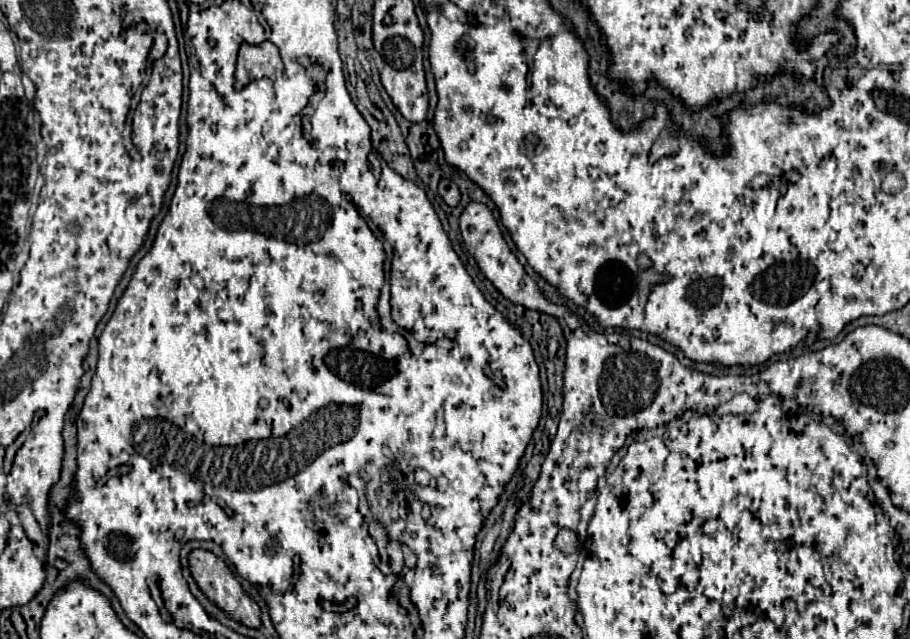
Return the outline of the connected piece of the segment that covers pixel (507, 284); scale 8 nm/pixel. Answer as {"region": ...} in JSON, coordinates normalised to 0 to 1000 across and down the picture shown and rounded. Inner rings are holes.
{"region":[[[522,315],[515,318],[511,324],[511,330],[507,333],[504,355],[507,355],[507,371],[509,371],[509,380],[511,380],[513,393],[522,402],[522,408],[524,408],[526,421],[531,424],[531,430],[544,446],[544,452],[555,468],[559,468],[566,477],[575,477],[577,484],[595,487],[595,490],[605,493],[605,474],[592,459],[592,452],[586,443],[586,437],[577,427],[575,415],[562,396],[562,390],[557,387],[557,380],[555,380],[548,355],[546,355],[546,346],[544,346],[542,333],[531,318],[522,318]]]}

